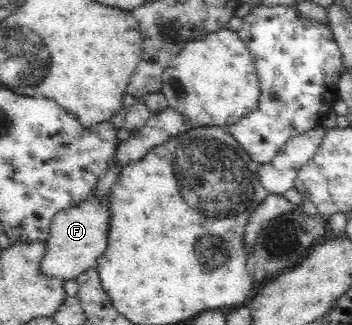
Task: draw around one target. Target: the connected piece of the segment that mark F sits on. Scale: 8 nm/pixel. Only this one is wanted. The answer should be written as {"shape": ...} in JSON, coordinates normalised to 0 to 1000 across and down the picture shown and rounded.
{"shape":[[[273,600],[162,652],[148,674],[136,732],[125,745],[128,782],[116,794],[116,837],[131,852],[173,852],[173,862],[188,865],[213,862],[224,843],[244,837],[244,828],[267,825],[307,751],[310,652],[307,603]]]}

